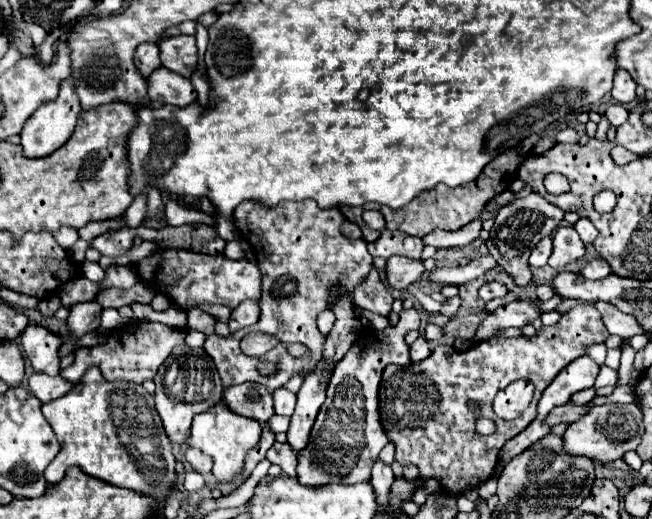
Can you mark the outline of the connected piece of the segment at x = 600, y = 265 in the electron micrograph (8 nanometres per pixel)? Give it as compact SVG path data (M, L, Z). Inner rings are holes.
M593 258L593 260L589 260L589 262L581 268L579 274L585 276L587 280L601 280L601 278L605 278L605 276L611 274L611 268L609 268L609 264L607 264L605 260Z

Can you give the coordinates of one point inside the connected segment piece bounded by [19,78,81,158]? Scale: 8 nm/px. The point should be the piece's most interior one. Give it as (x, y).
(49, 128)

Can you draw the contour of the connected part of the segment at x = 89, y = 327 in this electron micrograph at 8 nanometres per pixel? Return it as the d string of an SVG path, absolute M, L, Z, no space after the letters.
M79 302L69 308L69 318L67 318L67 328L69 336L73 340L79 340L87 332L93 332L99 328L99 314L101 306L95 302Z

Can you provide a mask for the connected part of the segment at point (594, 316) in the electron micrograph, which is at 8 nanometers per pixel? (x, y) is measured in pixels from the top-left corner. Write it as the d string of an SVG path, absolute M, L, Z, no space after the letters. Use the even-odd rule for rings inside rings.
M577 304L569 312L565 312L557 324L543 326L535 336L519 336L519 338L491 338L483 342L475 342L471 348L459 352L457 348L451 348L447 344L437 346L431 356L423 362L411 362L409 366L395 366L389 364L383 370L381 386L379 386L379 412L381 412L381 426L387 434L387 438L395 444L395 460L401 466L415 464L419 468L421 478L435 478L441 488L451 496L463 496L469 490L479 488L483 482L491 478L495 472L499 450L507 440L521 434L537 416L537 402L543 394L543 390L551 384L551 380L577 356L585 354L585 348L589 344L605 342L607 330L601 322L599 312L593 304ZM515 380L529 380L535 386L535 396L531 400L531 406L515 418L513 422L501 420L495 416L491 404L499 390L509 386ZM467 400L479 400L481 404L481 416L491 418L497 424L497 430L489 438L481 438L475 432L475 420L477 416L467 408Z

